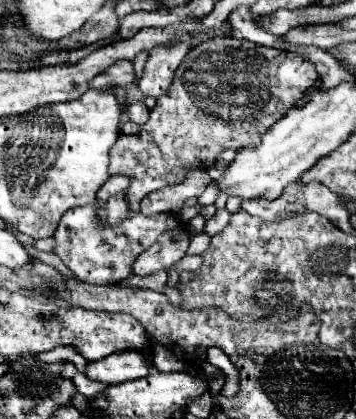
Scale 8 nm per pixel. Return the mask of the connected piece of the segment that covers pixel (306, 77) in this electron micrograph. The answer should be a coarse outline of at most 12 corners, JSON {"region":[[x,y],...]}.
{"region":[[190,49],[110,175],[140,201],[260,141],[320,75],[306,55]]}

